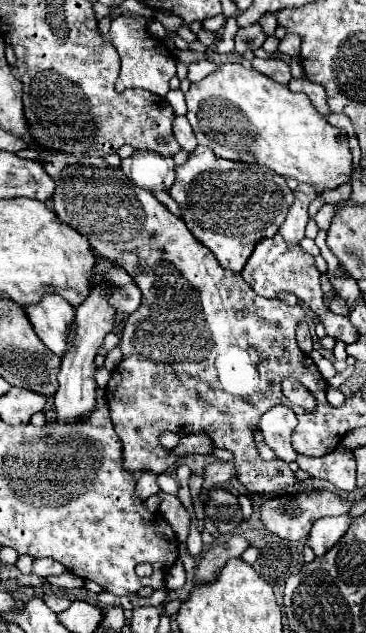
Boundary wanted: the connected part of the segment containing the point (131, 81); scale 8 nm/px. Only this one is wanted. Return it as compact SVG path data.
M118 16L112 20L110 42L114 44L114 48L118 50L120 60L122 60L122 70L120 70L120 76L116 82L118 90L142 88L142 90L148 90L152 94L166 96L166 92L170 90L168 82L172 76L176 76L176 62L168 54L164 42L148 36L146 28L132 16Z

